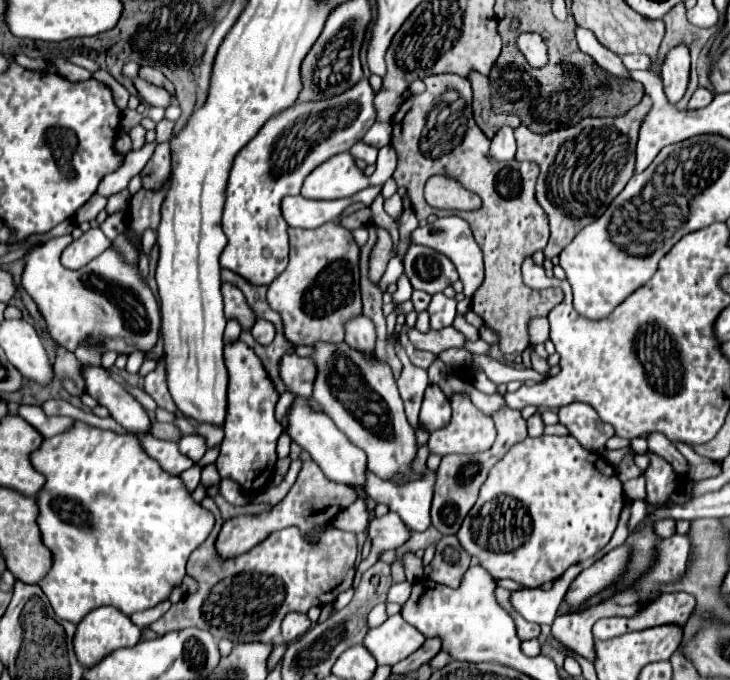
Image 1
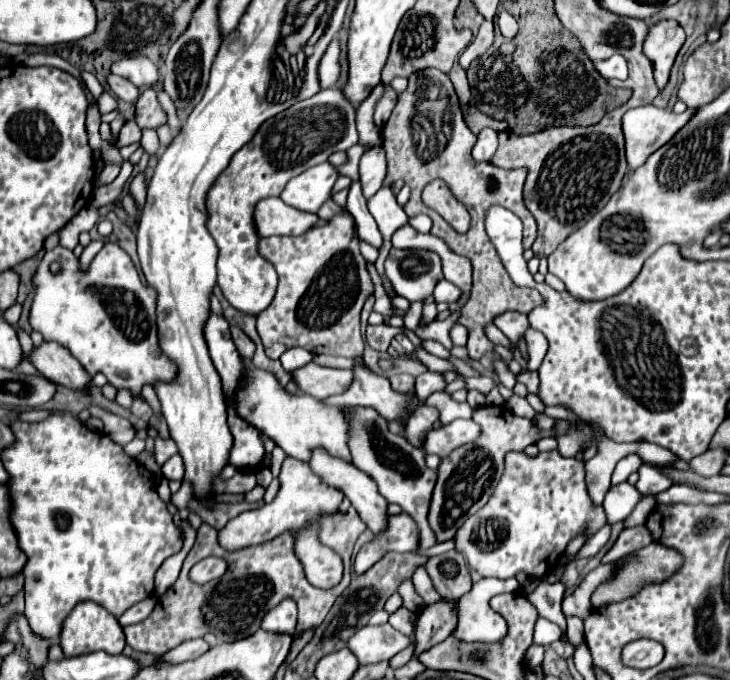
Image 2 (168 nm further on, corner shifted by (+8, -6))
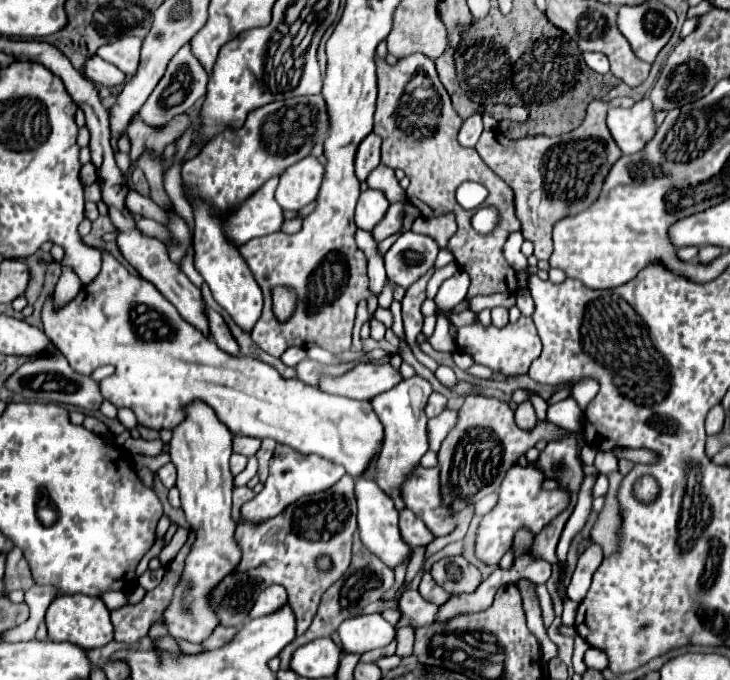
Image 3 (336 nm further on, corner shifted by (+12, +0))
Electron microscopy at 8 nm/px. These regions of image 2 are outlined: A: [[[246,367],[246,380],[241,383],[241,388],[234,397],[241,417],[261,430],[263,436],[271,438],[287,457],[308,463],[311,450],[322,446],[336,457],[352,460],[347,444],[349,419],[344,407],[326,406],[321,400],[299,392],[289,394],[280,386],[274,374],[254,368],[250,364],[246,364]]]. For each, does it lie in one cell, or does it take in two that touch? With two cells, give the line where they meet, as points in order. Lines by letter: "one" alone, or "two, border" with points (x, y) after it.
A: one

